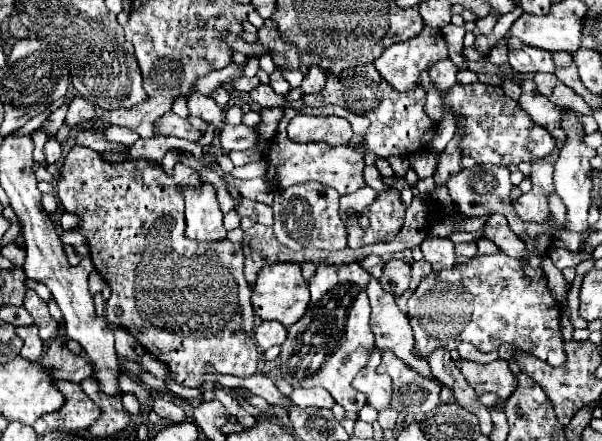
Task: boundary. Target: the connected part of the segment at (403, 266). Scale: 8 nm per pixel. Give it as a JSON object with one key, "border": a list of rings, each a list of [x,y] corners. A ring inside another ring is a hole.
{"border":[[[389,261],[379,283],[385,291],[393,295],[403,293],[405,289],[409,289],[409,265],[403,261]]]}

